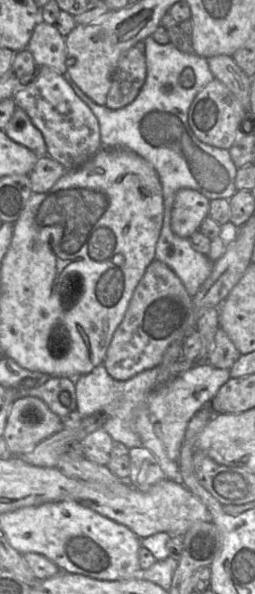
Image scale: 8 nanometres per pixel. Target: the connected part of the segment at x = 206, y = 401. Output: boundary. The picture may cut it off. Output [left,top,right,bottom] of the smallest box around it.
[135,362,230,484]

